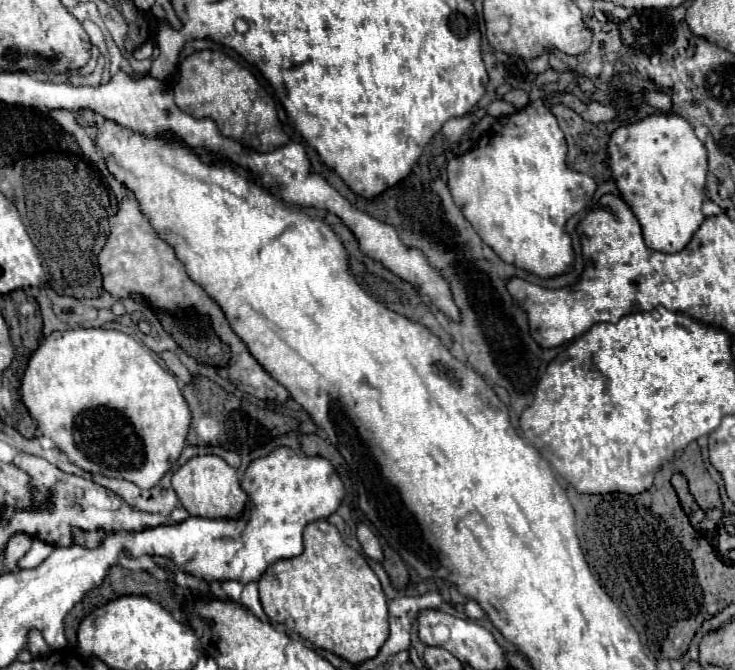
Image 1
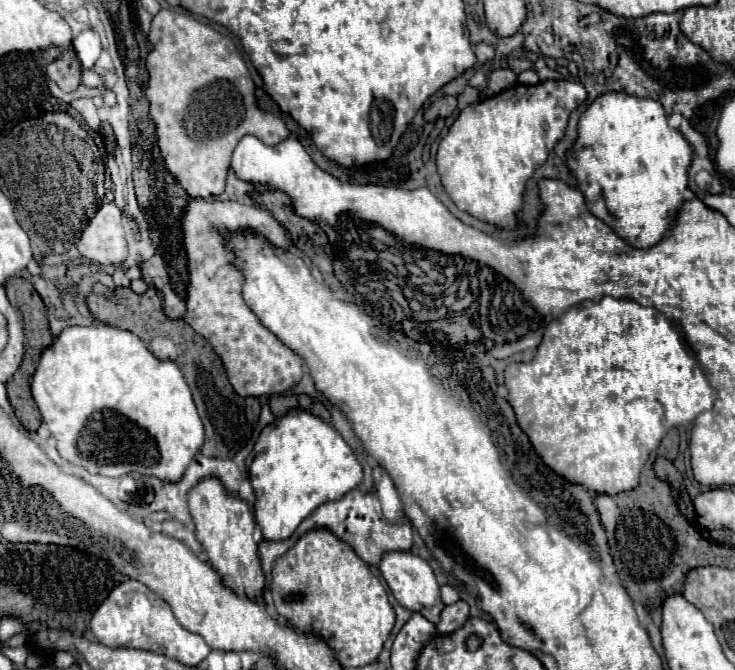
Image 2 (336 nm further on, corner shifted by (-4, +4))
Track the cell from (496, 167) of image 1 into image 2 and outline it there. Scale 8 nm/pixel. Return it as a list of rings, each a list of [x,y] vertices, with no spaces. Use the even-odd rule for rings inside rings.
[[[548,80],[536,86],[514,84],[462,110],[440,142],[436,156],[442,186],[458,210],[482,222],[516,230],[520,226],[516,212],[522,208],[526,182],[564,136],[570,112],[586,98],[588,92],[580,82]]]

